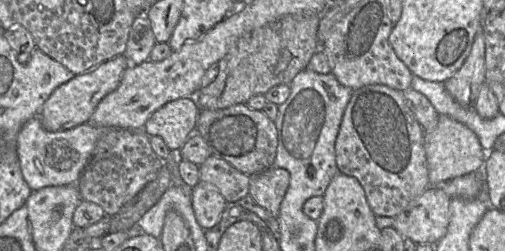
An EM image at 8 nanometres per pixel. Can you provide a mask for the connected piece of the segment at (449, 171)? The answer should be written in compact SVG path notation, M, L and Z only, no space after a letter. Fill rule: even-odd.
M440 114L437 125L432 130L424 132L424 147L430 185L443 184L471 172L482 171L489 153L483 149L477 135L470 128Z

